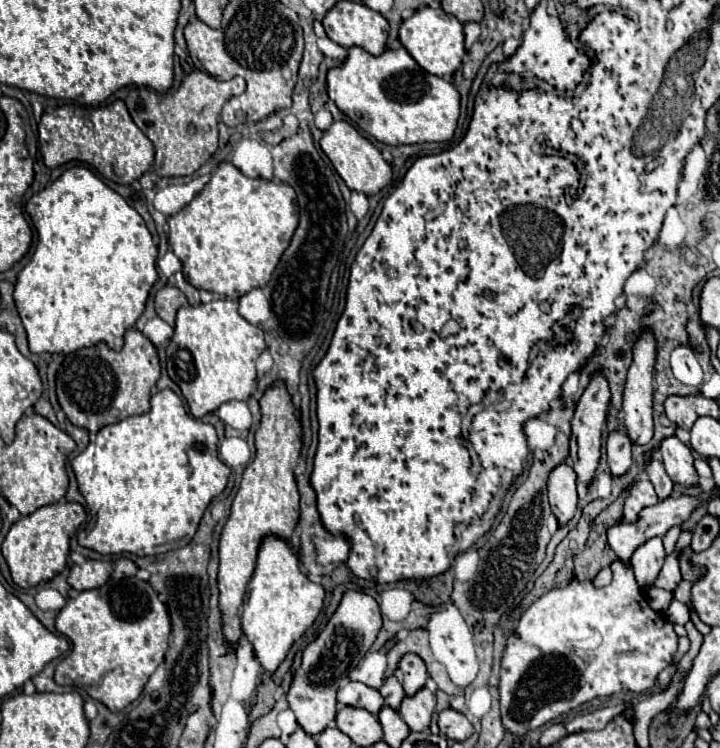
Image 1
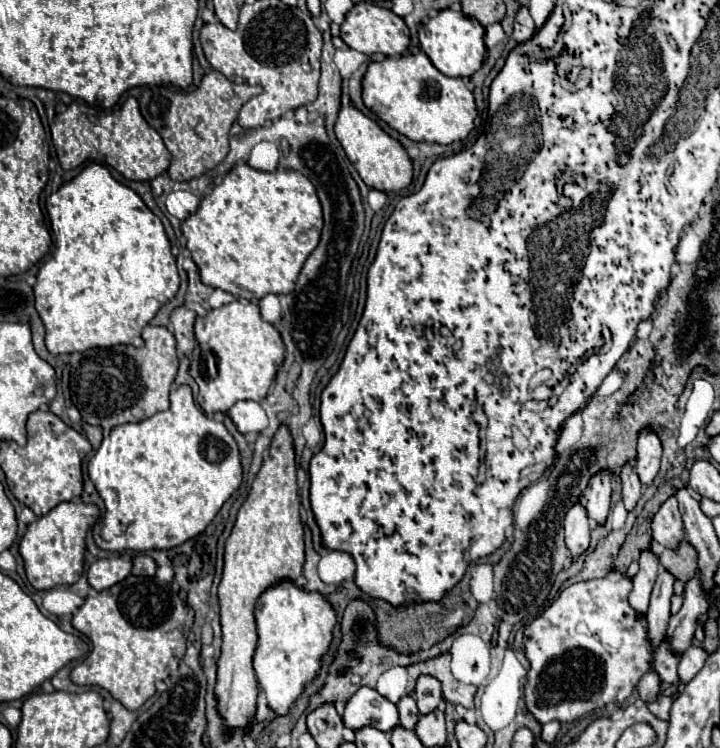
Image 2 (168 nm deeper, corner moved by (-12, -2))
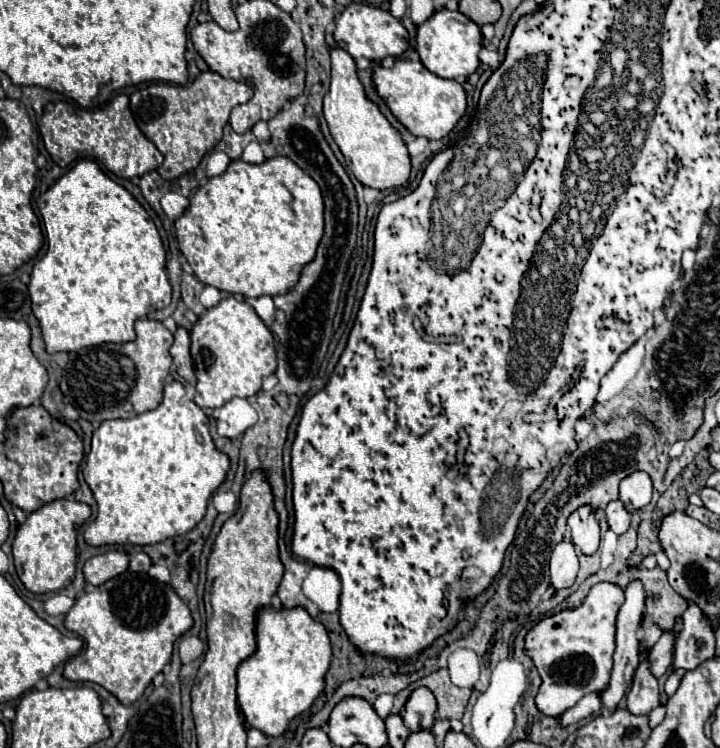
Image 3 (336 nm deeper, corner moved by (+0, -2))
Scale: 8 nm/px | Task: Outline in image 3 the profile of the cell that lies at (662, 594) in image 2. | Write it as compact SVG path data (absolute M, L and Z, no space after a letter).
M644 661L638 665L632 689L628 691L628 711L632 715L648 715L658 705L660 705L658 683L652 677L652 673L648 673L648 663Z

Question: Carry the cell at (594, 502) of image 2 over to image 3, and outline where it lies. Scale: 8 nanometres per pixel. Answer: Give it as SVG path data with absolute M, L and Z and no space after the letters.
M580 507L568 519L570 541L580 555L594 555L600 545L600 527L596 513L588 507Z

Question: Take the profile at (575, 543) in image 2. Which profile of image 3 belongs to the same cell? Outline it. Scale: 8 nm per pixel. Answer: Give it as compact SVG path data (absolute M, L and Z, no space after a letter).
M564 539L550 557L550 587L554 591L568 589L574 585L578 573L578 555L576 549L572 549L572 543Z

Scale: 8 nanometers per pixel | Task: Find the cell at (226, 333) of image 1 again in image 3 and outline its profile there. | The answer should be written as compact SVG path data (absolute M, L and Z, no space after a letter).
M234 297L222 299L196 321L192 333L192 359L198 377L194 401L202 409L222 407L232 397L252 397L260 391L264 377L276 371L274 337L256 311Z

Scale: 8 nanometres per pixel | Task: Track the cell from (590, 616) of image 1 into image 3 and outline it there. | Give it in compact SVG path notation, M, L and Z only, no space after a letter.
M598 583L590 589L588 597L584 599L584 603L580 607L576 607L574 611L564 611L556 617L550 619L542 619L526 637L526 649L528 655L534 659L538 673L542 677L542 687L540 693L536 697L536 705L544 715L562 715L566 709L574 707L584 695L592 693L592 691L604 691L608 687L610 681L610 673L612 673L612 653L616 649L616 615L618 609L624 603L624 591L614 585L614 583Z

